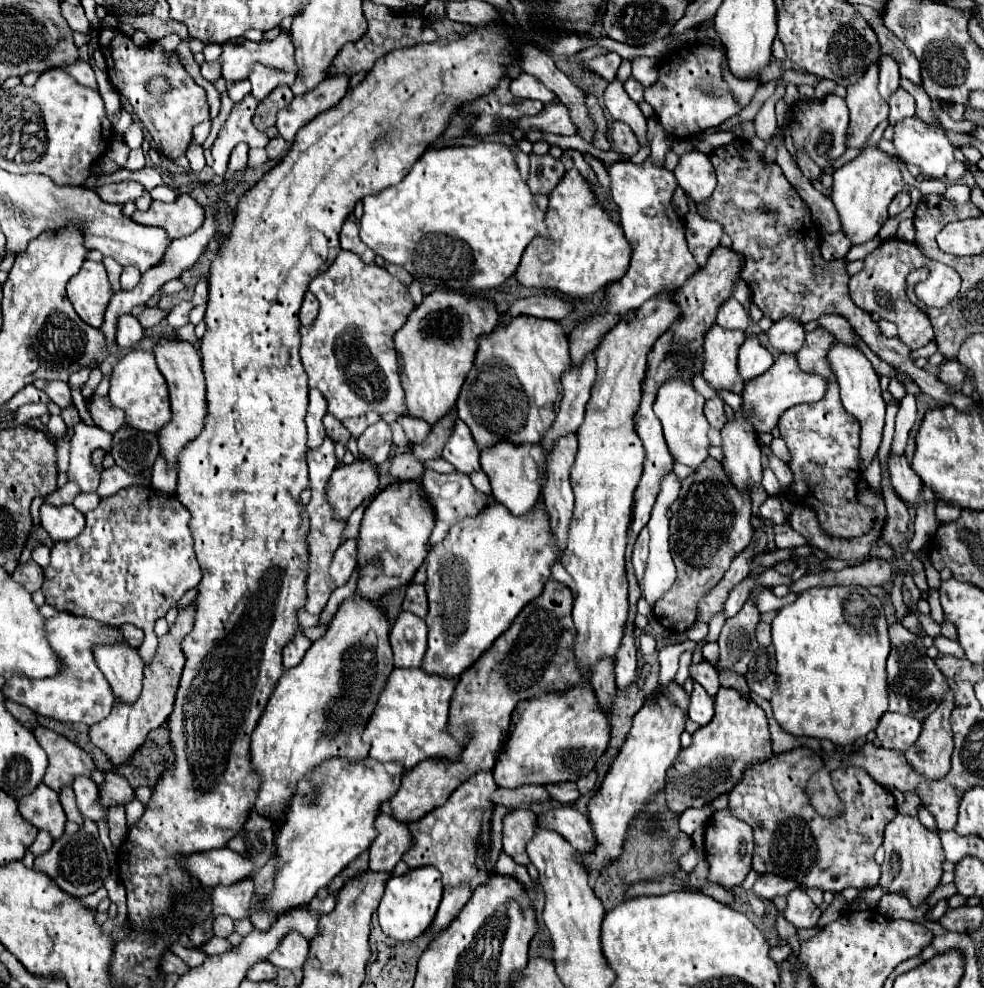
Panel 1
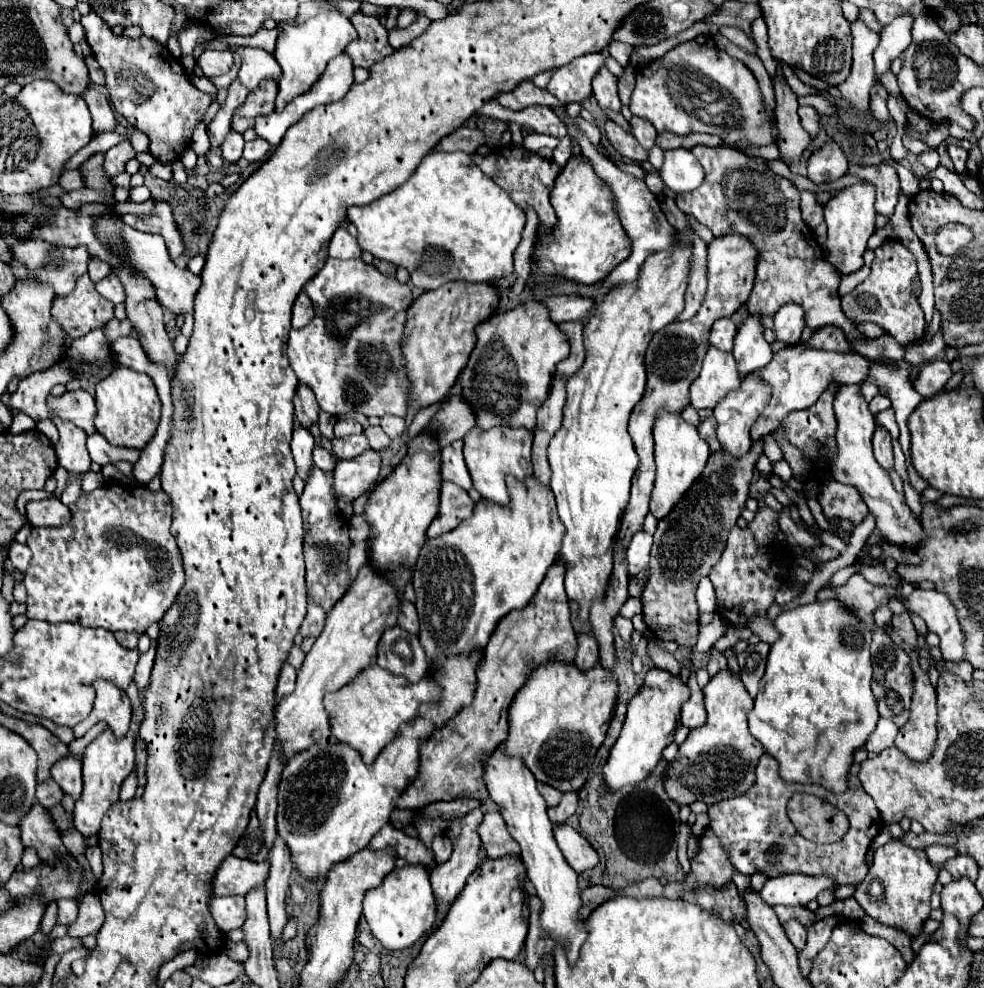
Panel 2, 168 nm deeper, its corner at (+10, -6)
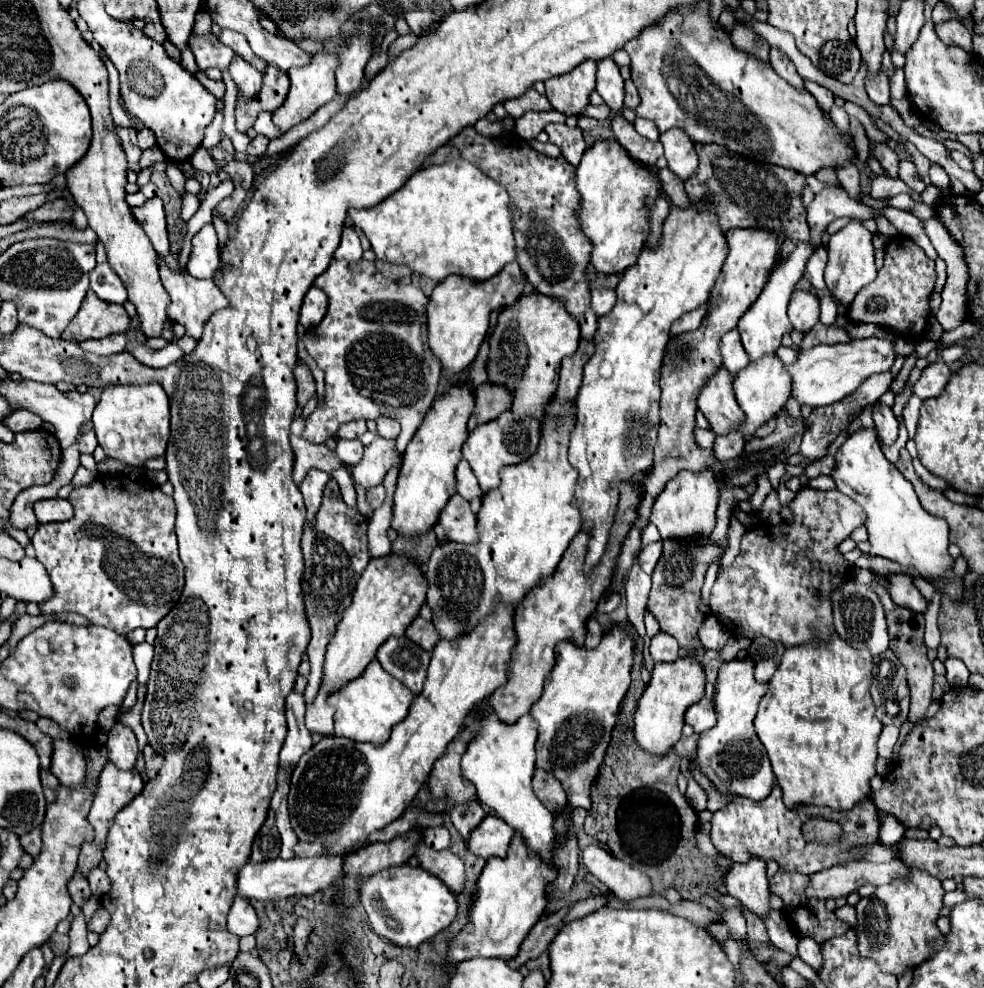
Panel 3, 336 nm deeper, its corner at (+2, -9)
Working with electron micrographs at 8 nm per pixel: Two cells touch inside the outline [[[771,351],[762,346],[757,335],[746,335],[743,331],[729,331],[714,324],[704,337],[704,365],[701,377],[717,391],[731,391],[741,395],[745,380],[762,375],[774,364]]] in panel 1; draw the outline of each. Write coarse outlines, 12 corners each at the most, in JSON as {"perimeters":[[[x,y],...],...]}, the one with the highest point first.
{"perimeters":[[[706,332],[701,377],[716,392],[743,393],[738,354],[746,336]],[[757,335],[739,349],[742,380],[762,375],[774,364]]]}

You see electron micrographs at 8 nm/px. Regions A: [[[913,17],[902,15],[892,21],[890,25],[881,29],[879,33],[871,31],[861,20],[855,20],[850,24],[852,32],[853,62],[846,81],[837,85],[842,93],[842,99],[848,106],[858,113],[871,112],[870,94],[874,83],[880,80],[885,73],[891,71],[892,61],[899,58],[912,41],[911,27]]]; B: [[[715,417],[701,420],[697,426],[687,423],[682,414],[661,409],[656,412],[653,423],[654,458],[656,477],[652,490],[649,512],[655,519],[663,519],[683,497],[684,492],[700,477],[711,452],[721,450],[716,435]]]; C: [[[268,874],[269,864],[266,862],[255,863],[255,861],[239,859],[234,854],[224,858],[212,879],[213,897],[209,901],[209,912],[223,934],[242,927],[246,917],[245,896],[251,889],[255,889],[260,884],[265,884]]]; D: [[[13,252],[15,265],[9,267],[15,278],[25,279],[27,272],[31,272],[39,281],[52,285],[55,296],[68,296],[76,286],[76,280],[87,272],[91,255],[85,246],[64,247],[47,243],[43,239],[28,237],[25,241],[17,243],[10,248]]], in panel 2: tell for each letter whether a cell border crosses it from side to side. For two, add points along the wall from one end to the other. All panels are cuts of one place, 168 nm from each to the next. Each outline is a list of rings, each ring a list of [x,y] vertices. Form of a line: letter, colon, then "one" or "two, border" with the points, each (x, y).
A: two, border (879, 33), (878, 44), (872, 54), (874, 75), (877, 80)
B: two, border (697, 426), (697, 433), (711, 451)
C: two, border (213, 896), (237, 894), (244, 896)
D: one

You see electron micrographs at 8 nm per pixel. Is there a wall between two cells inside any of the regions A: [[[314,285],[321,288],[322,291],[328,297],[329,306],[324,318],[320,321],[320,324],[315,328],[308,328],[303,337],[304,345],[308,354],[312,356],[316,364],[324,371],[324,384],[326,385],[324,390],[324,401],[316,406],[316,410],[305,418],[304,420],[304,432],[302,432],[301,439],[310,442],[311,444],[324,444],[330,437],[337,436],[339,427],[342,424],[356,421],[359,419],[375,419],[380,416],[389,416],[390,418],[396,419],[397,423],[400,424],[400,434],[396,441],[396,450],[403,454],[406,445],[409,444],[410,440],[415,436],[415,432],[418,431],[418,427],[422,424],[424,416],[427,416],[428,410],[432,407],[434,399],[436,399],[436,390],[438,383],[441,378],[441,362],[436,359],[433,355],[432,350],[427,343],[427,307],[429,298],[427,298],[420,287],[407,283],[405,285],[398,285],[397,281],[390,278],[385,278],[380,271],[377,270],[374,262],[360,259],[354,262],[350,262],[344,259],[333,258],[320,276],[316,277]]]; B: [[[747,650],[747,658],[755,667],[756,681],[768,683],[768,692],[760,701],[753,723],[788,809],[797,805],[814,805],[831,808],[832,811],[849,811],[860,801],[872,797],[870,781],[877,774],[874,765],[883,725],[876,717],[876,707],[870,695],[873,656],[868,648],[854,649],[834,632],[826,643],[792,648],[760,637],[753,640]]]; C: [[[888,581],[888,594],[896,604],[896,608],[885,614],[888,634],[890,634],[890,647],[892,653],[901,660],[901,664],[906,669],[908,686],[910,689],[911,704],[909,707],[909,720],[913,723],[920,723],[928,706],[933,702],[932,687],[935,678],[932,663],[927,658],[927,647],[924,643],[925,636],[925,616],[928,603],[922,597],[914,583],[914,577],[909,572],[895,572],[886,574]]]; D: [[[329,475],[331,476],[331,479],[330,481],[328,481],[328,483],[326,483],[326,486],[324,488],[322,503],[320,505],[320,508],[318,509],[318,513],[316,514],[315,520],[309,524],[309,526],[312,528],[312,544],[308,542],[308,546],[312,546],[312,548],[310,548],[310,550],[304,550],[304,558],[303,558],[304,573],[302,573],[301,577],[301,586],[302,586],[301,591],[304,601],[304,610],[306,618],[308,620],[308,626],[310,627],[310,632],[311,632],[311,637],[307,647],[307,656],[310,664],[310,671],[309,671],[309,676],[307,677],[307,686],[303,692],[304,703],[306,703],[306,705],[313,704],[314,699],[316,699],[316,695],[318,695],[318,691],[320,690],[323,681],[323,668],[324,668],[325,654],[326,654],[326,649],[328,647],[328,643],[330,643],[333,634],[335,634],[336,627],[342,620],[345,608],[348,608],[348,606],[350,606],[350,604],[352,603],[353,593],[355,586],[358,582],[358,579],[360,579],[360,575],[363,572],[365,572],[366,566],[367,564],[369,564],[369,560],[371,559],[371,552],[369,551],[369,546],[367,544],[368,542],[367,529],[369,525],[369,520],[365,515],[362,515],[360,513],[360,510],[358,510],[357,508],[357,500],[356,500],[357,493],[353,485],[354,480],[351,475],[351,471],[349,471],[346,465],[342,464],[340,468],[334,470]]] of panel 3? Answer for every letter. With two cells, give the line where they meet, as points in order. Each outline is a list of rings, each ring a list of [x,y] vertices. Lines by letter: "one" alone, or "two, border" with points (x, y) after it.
A: one
B: two, border (787, 648), (779, 659), (779, 663), (771, 678), (766, 682)
C: two, border (896, 606), (901, 605), (923, 614)
D: two, border (331, 477), (336, 481), (343, 501), (350, 506), (356, 505)

